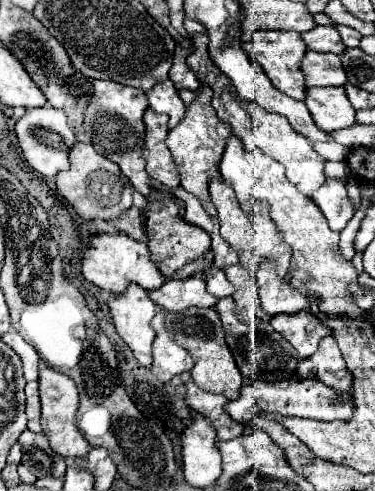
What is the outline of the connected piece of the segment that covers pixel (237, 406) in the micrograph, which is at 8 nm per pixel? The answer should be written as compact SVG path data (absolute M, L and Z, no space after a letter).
M255 379L241 387L239 399L227 403L227 413L243 425L251 423L259 413L279 413L279 415L317 419L317 421L333 421L333 419L347 421L351 419L353 413L353 397L351 393L339 395L331 391L327 385L313 379L287 379L287 381L271 381L271 383Z

